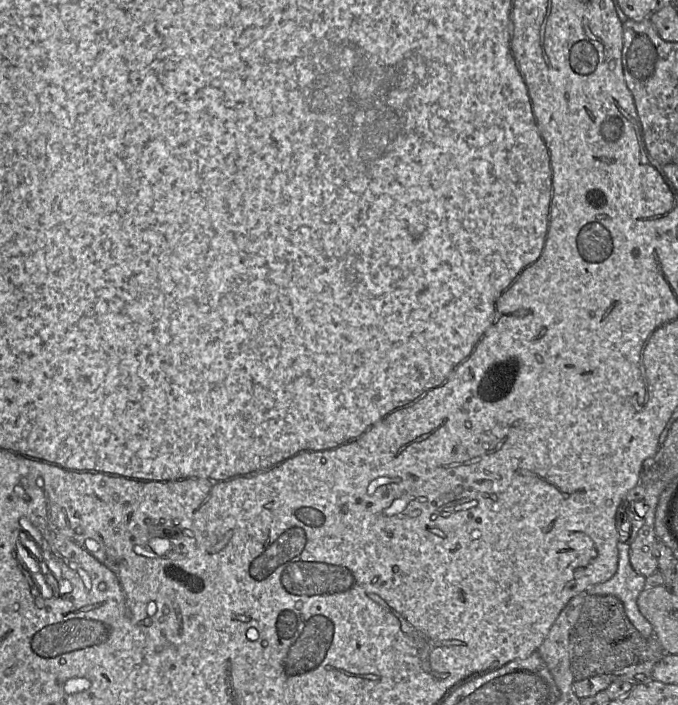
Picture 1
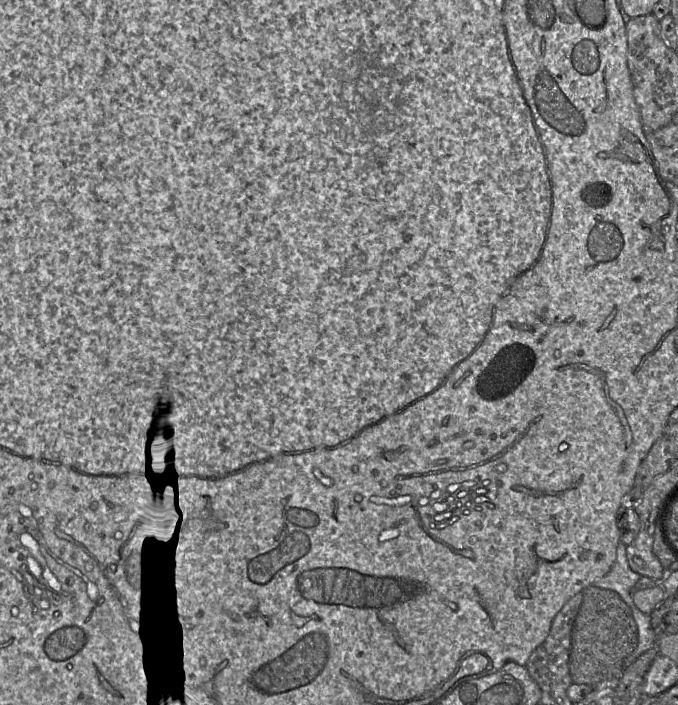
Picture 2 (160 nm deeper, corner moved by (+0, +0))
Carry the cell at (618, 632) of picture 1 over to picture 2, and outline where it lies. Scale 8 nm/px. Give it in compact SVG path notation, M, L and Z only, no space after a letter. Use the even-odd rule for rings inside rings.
M591 585L582 591L583 601L574 621L571 636L569 670L573 683L595 685L608 679L621 679L626 660L639 644L639 630L634 616L636 605L630 606L616 592Z

